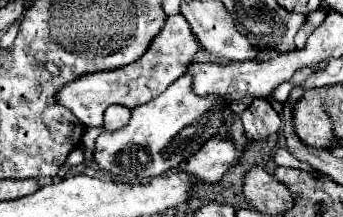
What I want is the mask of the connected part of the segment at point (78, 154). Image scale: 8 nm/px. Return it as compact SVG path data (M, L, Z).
M81 147L73 149L68 155L66 161L61 165L58 176L61 179L65 178L66 173L74 166L81 164L84 161L84 150Z

